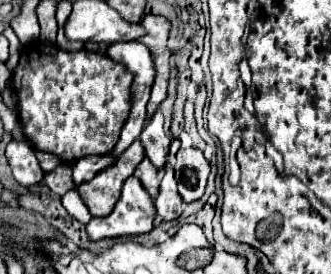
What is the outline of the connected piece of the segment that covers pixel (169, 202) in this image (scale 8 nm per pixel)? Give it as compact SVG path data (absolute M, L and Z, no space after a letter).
M166 163L164 169L160 171L160 193L154 201L154 207L156 207L156 223L174 221L182 213L184 201L176 189L176 177L170 163Z

